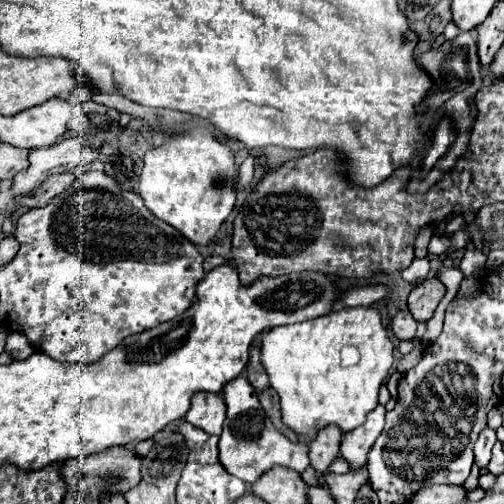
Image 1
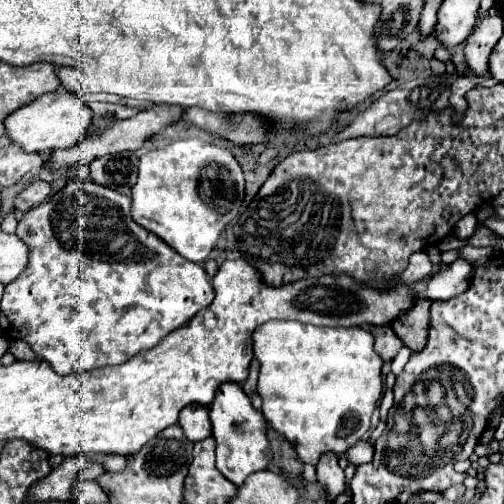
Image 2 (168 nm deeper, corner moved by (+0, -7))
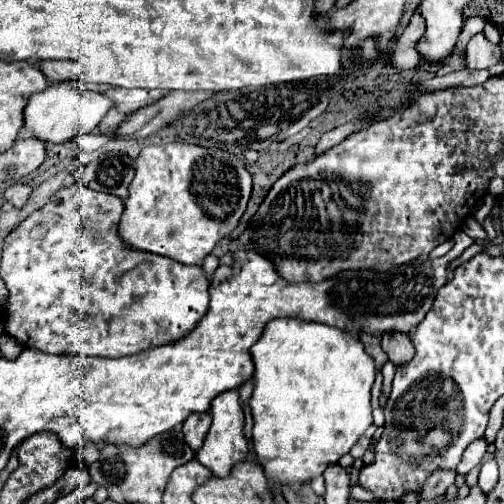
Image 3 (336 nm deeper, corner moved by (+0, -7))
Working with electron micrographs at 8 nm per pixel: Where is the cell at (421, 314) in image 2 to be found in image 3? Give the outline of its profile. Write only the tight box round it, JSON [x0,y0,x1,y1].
[381,333,415,365]

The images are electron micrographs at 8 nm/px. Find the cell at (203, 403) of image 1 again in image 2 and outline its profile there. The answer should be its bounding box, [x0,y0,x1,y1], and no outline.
[179,405,211,443]

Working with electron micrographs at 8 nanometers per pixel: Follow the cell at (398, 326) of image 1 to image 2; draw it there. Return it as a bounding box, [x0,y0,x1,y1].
[369,325,403,361]

